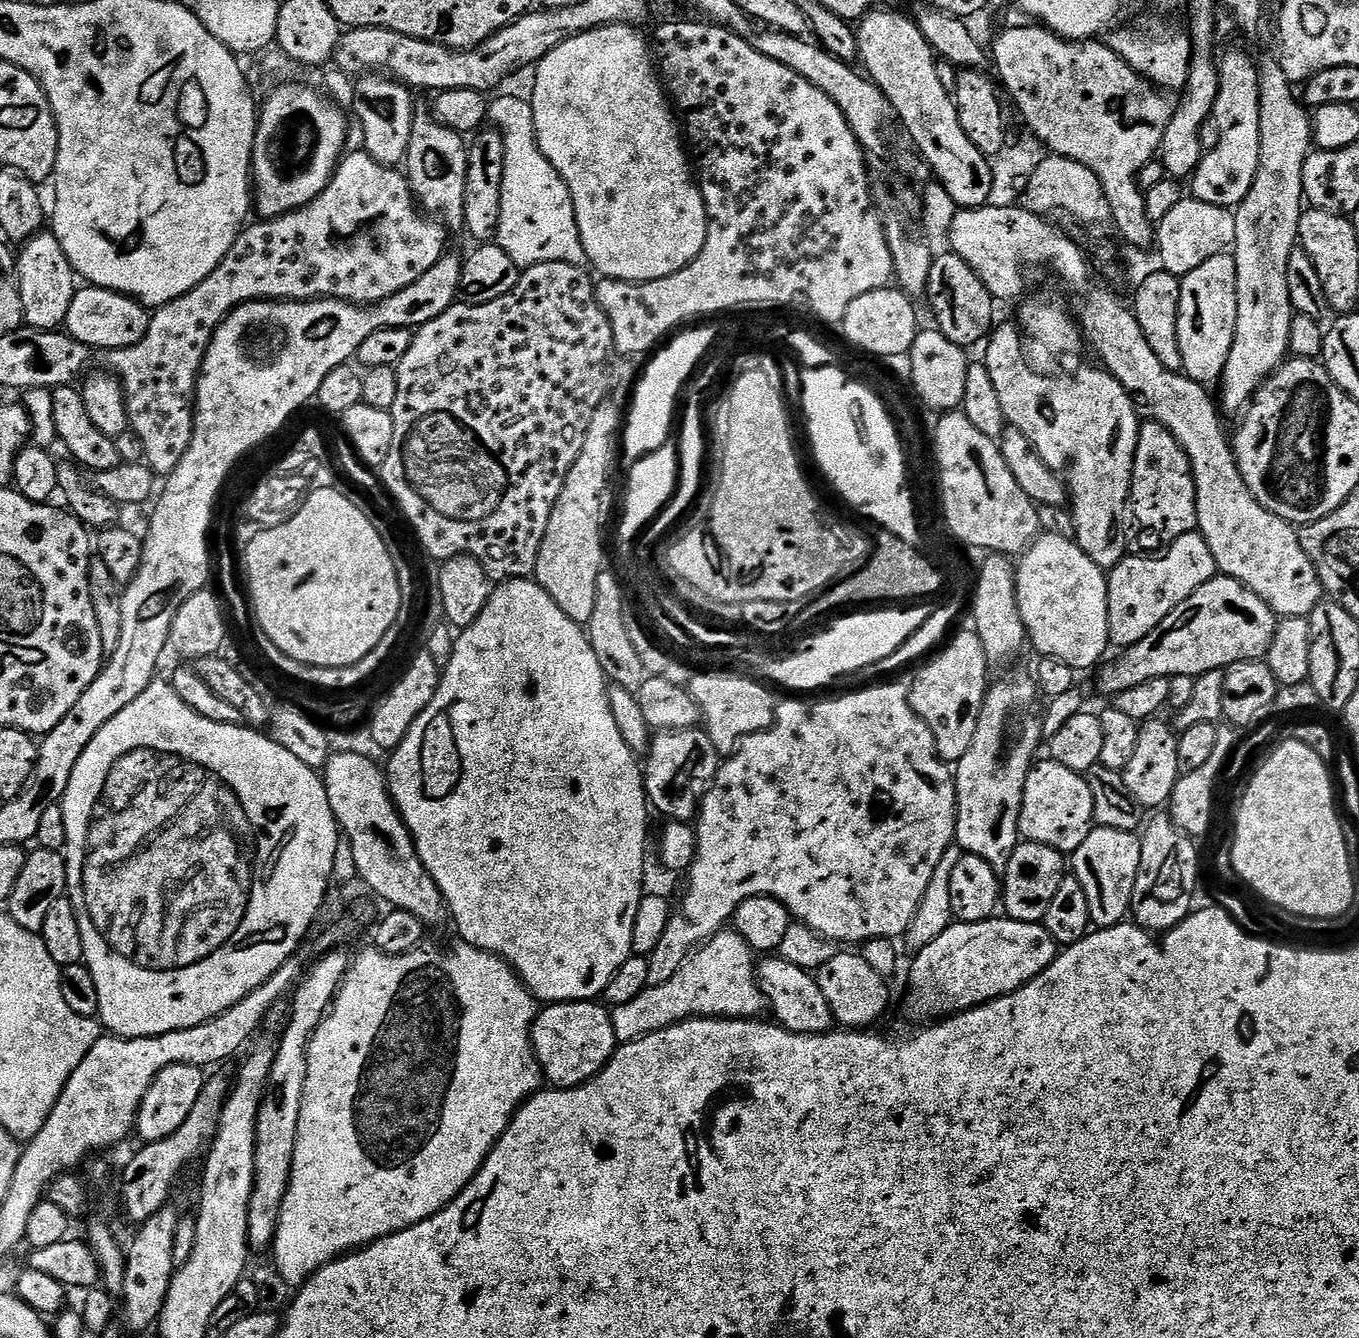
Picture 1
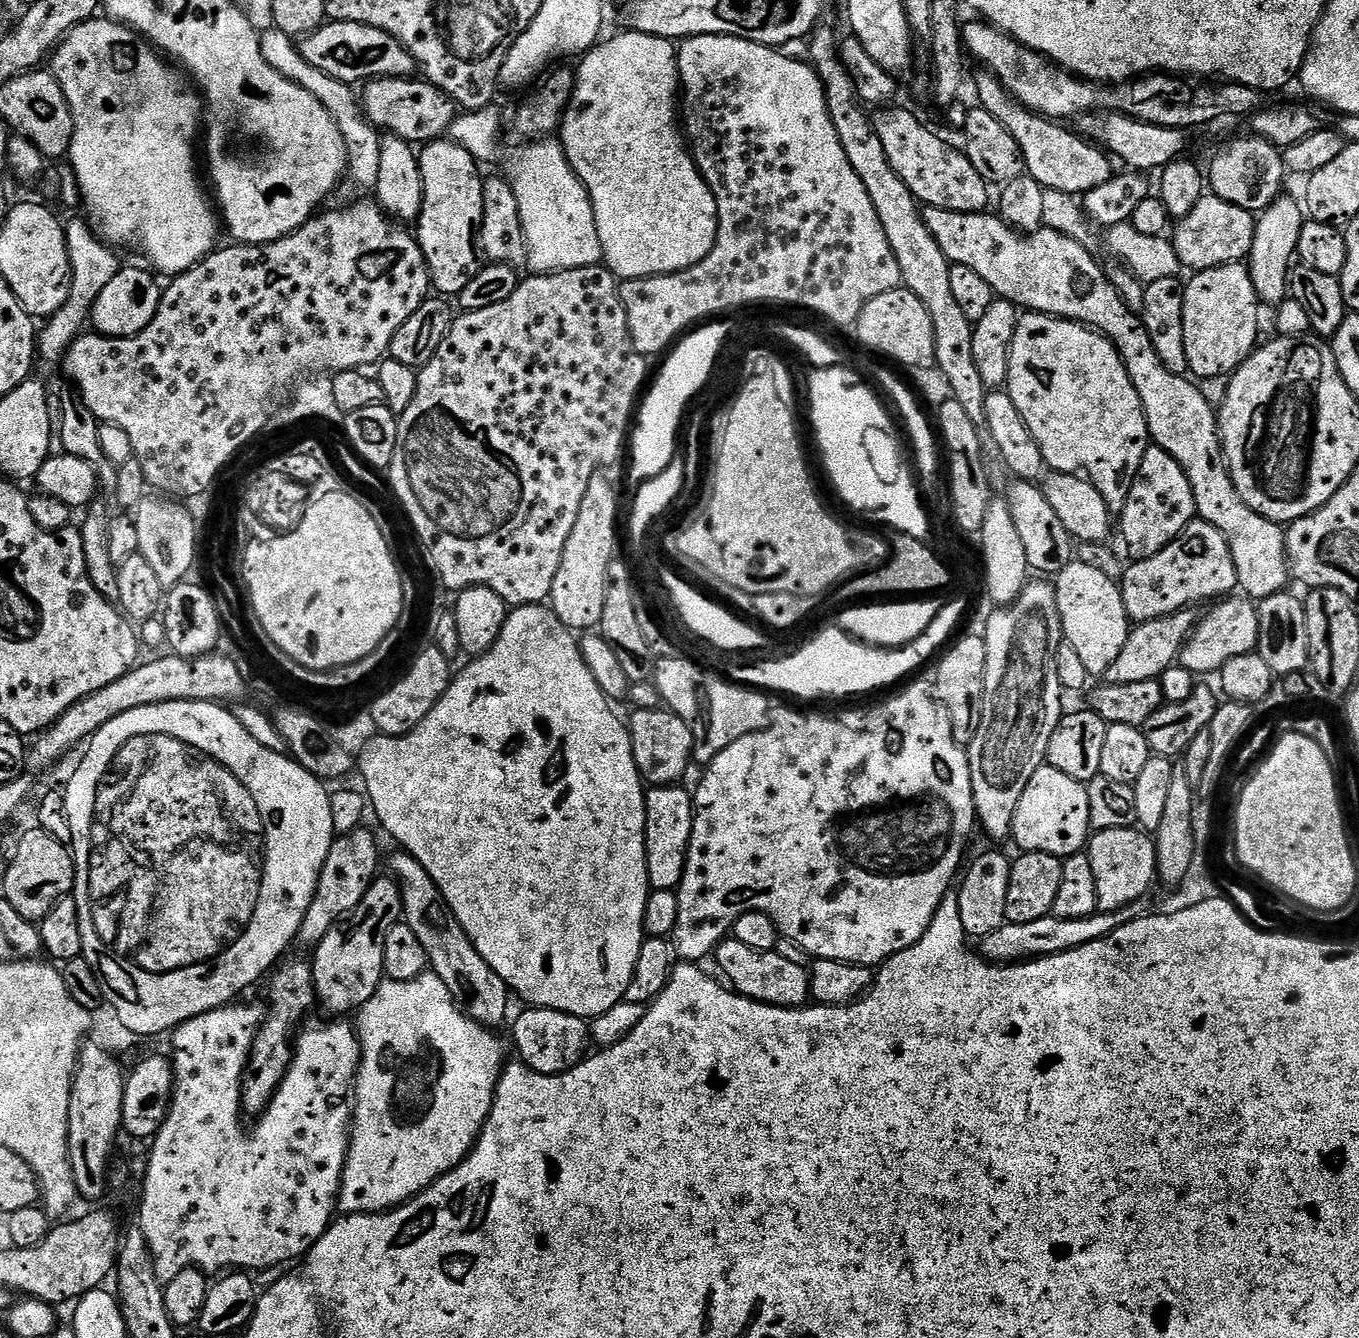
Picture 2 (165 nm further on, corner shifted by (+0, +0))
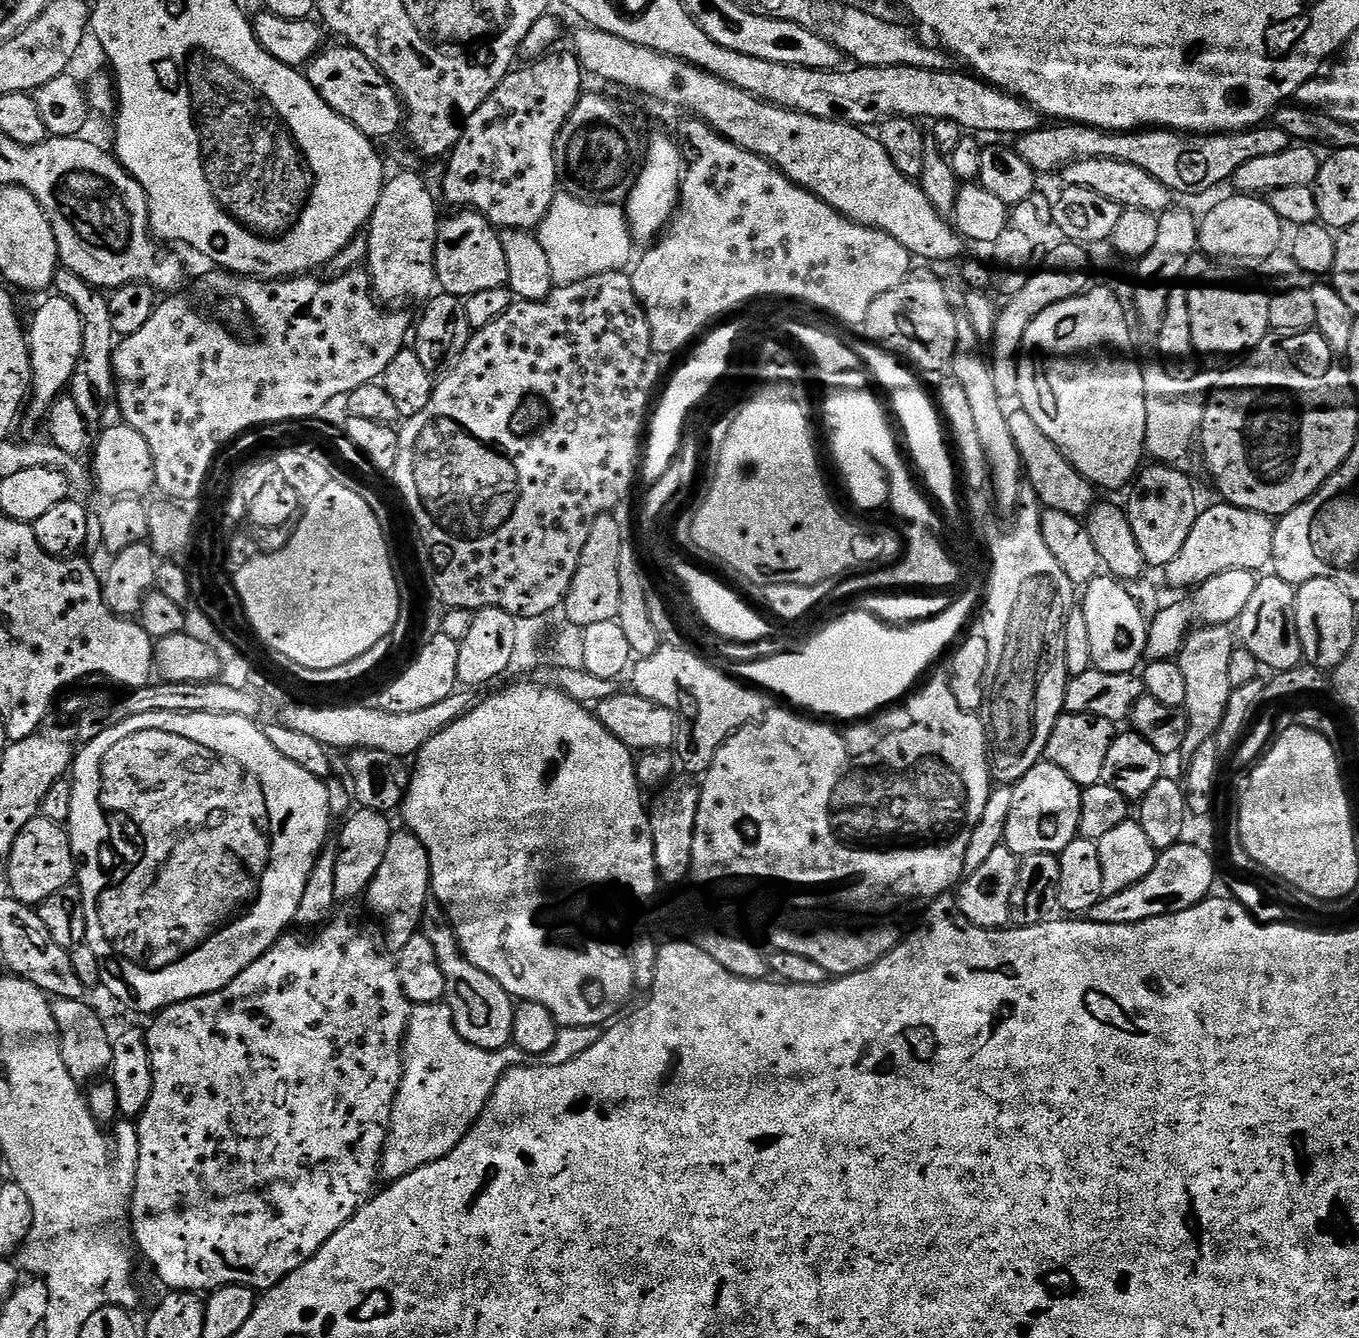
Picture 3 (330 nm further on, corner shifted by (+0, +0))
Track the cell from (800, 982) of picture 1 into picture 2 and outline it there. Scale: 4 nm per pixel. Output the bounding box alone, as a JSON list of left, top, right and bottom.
[715,938,812,1008]

